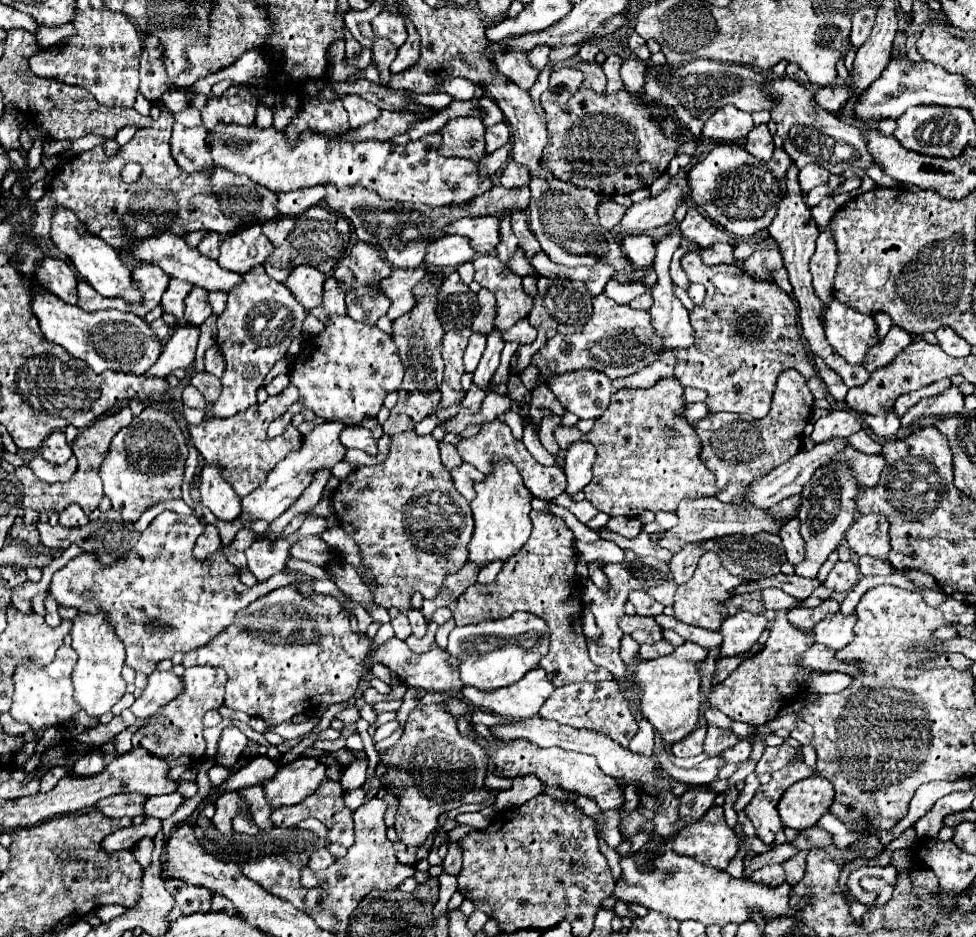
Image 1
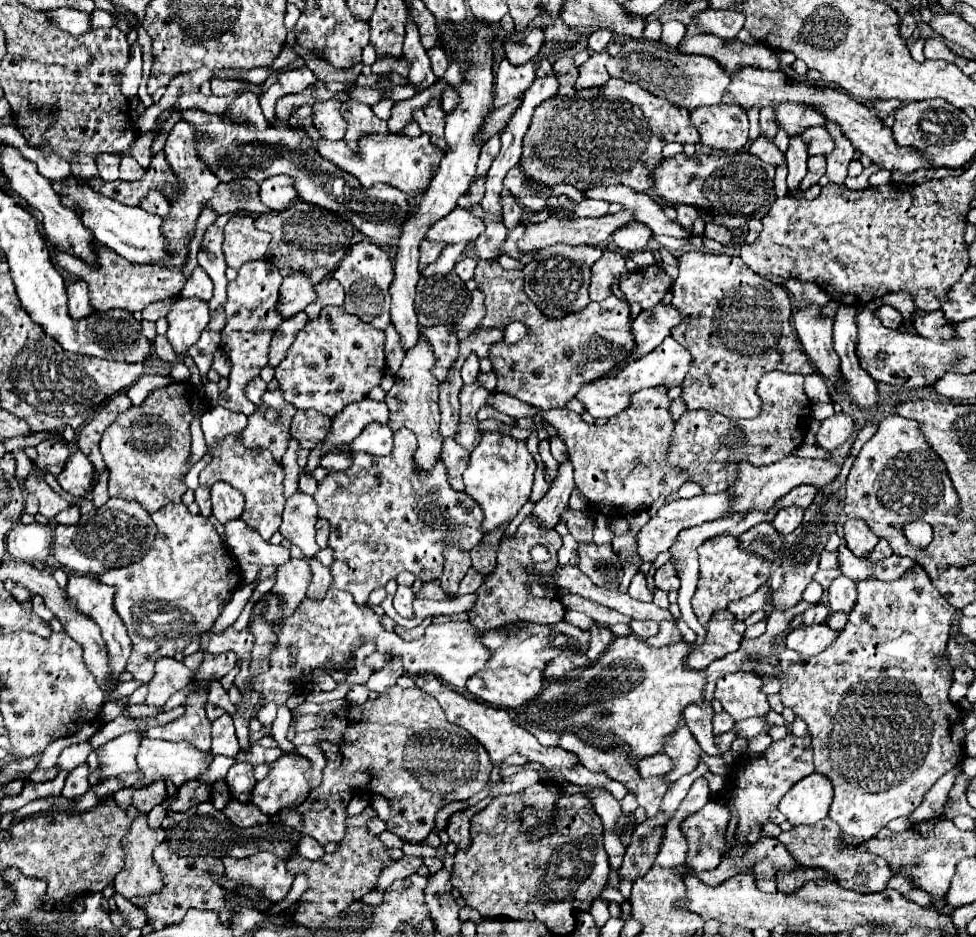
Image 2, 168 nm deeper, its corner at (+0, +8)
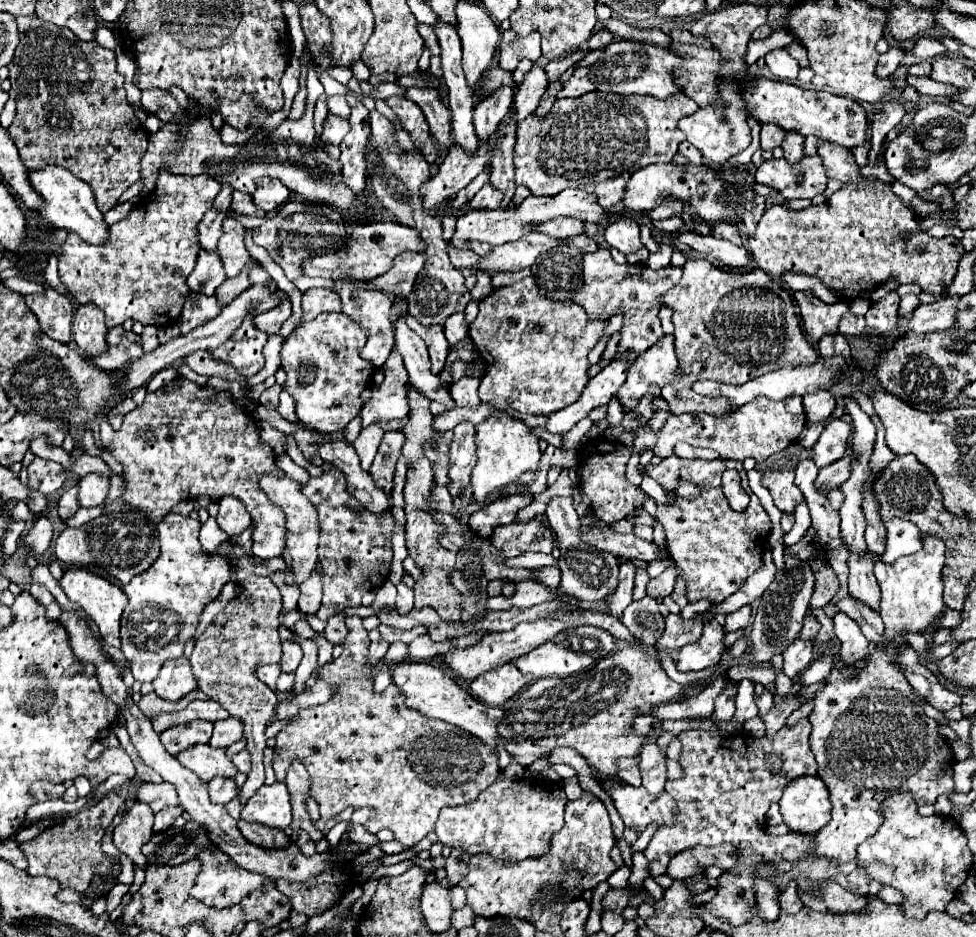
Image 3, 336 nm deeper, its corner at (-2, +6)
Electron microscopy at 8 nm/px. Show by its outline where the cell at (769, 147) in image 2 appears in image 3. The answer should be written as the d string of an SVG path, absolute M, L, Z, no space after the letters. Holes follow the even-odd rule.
M804 156L798 164L791 165L785 158L763 162L755 174L759 184L771 186L785 200L815 198L825 192L827 176L819 156Z

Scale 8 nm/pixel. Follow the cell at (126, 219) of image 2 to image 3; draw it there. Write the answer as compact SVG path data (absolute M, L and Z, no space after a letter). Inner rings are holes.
M43 166L39 170L29 170L29 182L33 190L43 198L43 204L39 206L39 216L53 224L55 228L65 228L69 232L79 234L85 242L99 244L107 240L109 226L103 220L103 214L95 206L95 198L87 182L75 178L69 170L63 170L59 166Z

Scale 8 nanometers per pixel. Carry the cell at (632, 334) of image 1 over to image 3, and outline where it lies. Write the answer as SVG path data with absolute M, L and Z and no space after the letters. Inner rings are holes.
M533 276L493 290L479 302L479 316L469 326L471 340L487 364L487 372L479 386L479 400L501 411L513 409L521 414L553 414L573 404L589 380L587 354L599 342L605 326L607 322L589 322L585 310L577 304L555 302L541 296Z

